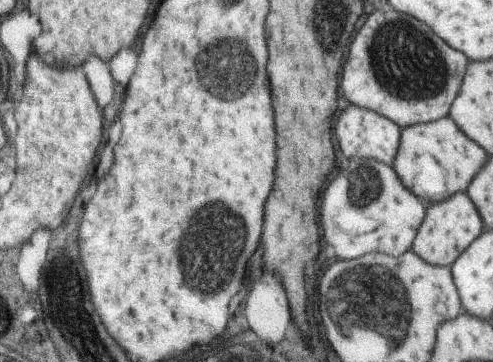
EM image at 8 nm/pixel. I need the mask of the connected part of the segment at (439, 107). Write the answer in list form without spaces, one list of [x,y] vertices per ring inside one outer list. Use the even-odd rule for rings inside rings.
[[[394,7],[390,10],[374,10],[358,32],[358,38],[354,38],[354,46],[350,46],[346,78],[342,78],[342,92],[348,102],[389,118],[404,131],[407,127],[434,122],[448,114],[452,100],[461,92],[468,63],[467,55],[450,48],[416,18],[406,16]]]

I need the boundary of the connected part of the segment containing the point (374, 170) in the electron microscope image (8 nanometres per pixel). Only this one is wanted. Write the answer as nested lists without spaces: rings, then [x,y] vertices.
[[[370,159],[352,160],[350,166],[342,170],[330,184],[330,190],[326,190],[326,198],[322,198],[322,226],[326,230],[324,240],[334,248],[338,258],[350,260],[368,253],[384,253],[391,257],[400,257],[413,245],[424,220],[424,214],[427,214],[424,204],[404,185],[392,166]]]

